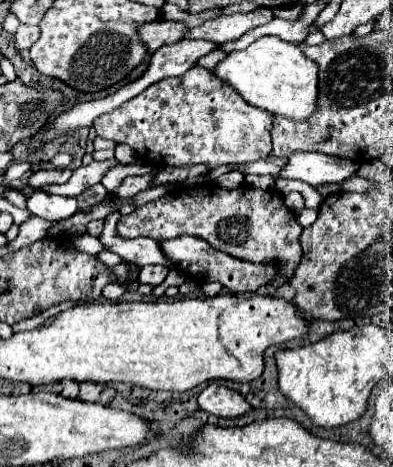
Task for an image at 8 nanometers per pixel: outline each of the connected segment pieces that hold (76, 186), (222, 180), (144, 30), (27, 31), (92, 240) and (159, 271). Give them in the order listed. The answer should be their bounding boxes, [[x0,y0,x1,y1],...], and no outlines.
[[44,159,120,197],[216,171,244,189],[138,19,188,53],[16,25,40,51],[72,233,104,255],[138,265,168,285]]

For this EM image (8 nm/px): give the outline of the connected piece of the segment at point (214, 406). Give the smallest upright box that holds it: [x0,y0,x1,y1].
[198,383,250,417]

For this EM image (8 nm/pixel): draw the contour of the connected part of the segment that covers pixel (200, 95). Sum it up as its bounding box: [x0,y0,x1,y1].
[94,67,272,167]

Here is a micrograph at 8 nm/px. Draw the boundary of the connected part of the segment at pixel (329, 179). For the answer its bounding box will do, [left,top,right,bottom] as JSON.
[274,151,358,185]

